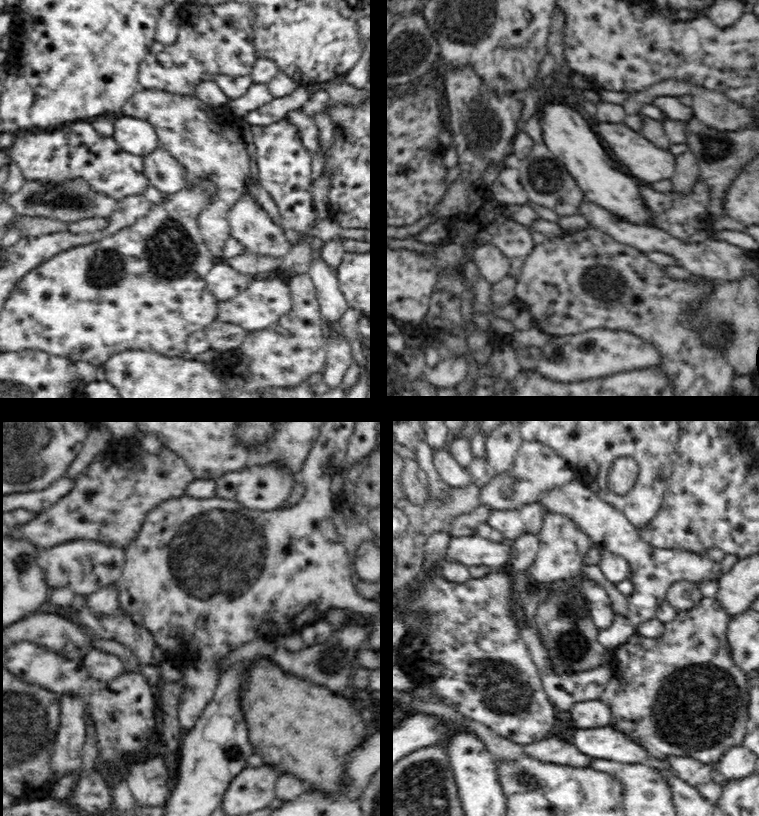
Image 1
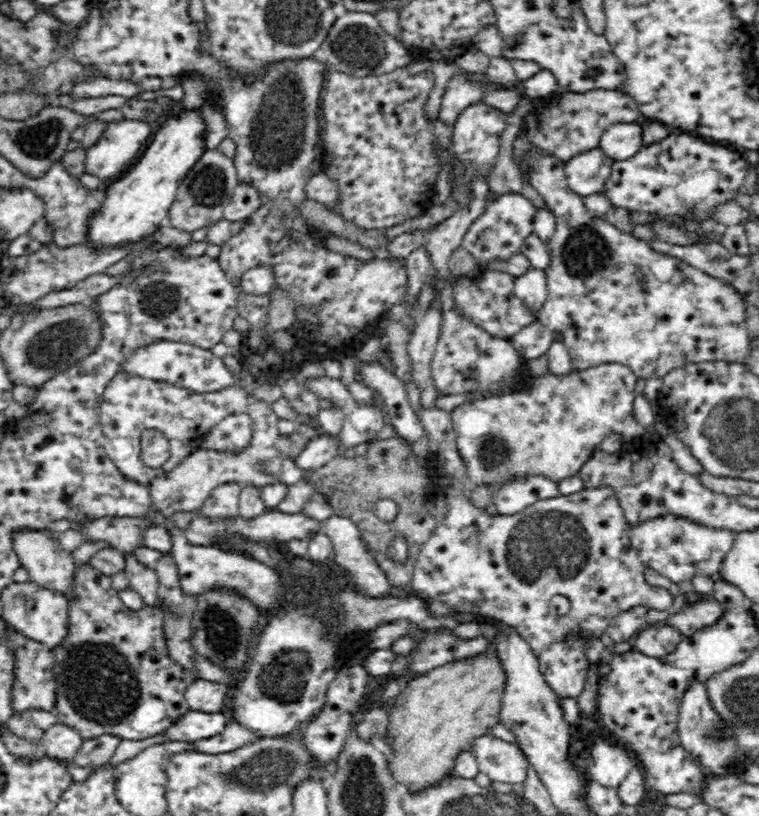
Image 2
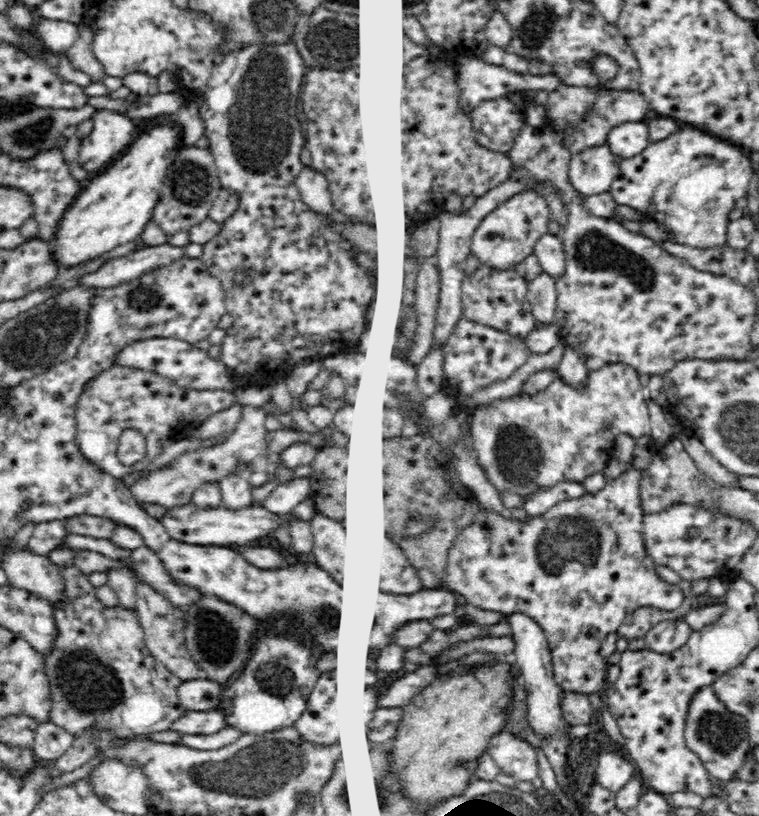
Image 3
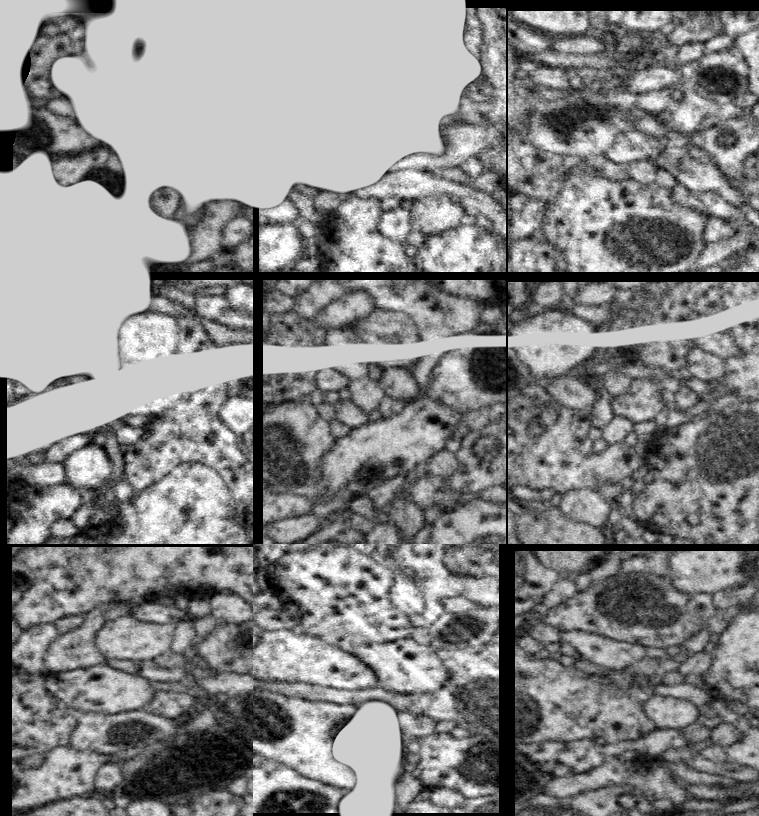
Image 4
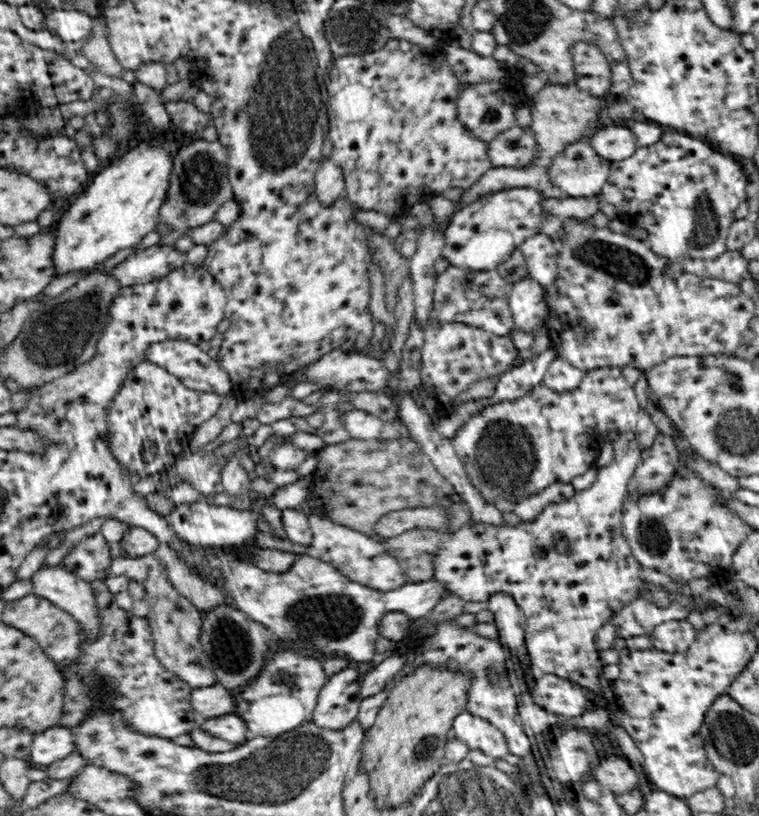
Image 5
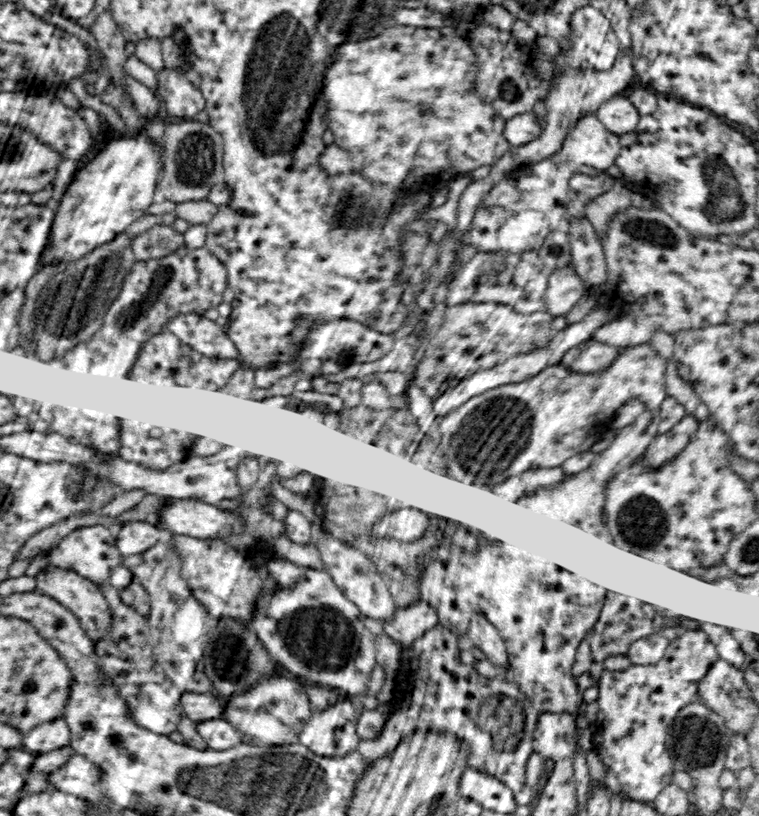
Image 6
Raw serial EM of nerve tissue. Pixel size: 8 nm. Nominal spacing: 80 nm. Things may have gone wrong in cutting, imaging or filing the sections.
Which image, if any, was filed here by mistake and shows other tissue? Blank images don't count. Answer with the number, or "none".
4

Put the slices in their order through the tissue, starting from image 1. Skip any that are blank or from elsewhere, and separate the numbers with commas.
1, 2, 3, 5, 6

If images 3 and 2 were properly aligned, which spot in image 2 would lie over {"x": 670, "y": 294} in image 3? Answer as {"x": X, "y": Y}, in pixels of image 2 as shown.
{"x": 667, "y": 294}

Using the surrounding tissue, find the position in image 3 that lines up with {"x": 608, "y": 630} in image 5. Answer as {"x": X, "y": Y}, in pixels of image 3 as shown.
{"x": 615, "y": 632}

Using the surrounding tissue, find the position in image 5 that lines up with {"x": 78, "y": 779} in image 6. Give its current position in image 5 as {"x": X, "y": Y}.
{"x": 83, "y": 790}

